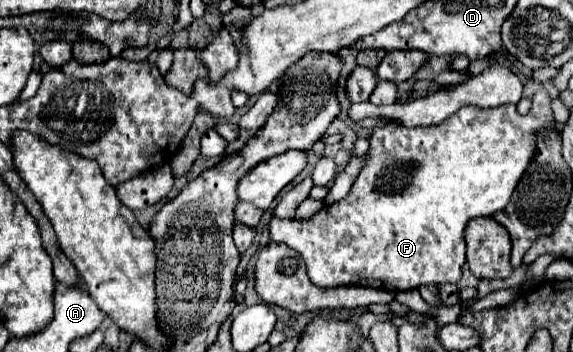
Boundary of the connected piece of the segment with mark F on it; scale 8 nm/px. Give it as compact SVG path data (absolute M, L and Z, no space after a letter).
M542 86L536 92L536 98L532 100L532 108L528 114L518 114L514 104L504 104L500 108L476 108L476 106L464 106L458 112L454 112L448 120L444 120L442 124L436 124L432 128L396 128L392 124L382 126L382 128L374 128L372 136L370 136L370 150L368 150L368 162L362 168L360 176L356 178L356 182L352 184L352 190L346 194L346 198L342 198L336 204L324 206L320 212L316 212L310 220L302 222L302 220L280 220L280 218L272 218L270 220L270 240L272 242L284 242L286 246L294 248L296 252L302 254L306 268L308 268L308 276L310 280L318 286L318 288L336 288L336 286L370 286L370 288L378 288L378 290L412 290L418 286L428 286L428 284L456 284L460 280L460 268L466 262L466 242L464 242L464 226L470 218L478 218L478 216L492 216L500 210L506 208L516 184L522 178L522 172L526 172L528 164L532 162L532 156L536 152L536 144L538 144L538 132L542 132L544 128L552 128L556 126L552 108L550 108L550 94L548 90Z

